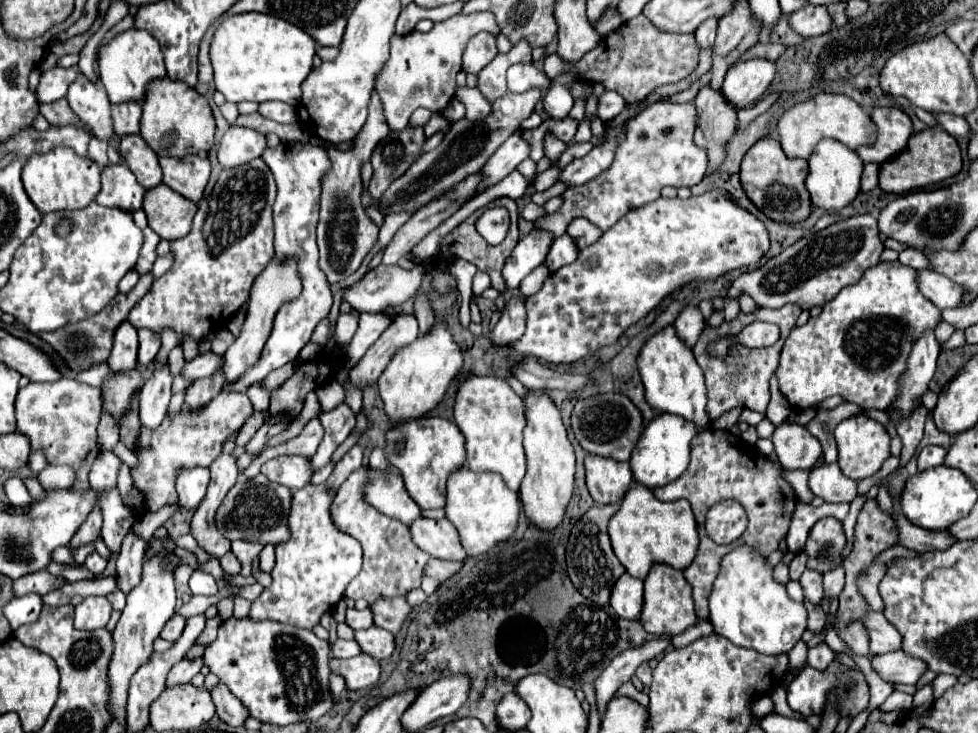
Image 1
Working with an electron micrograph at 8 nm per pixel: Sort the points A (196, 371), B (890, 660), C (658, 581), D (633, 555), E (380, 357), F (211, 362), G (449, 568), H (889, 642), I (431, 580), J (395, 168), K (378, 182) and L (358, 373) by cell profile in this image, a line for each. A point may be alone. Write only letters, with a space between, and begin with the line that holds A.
A F
B
C
D
E L
G I
H
J K

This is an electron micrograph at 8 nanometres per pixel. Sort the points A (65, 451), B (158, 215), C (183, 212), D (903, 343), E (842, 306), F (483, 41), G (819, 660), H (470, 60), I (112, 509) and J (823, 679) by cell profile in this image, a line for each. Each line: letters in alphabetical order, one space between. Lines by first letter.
A
B C
D E
F H
G
I
J

